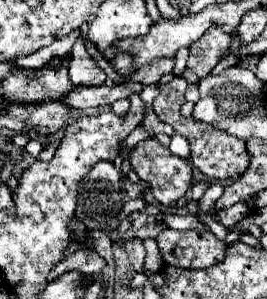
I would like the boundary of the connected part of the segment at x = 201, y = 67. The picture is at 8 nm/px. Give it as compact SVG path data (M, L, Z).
M210 30L198 44L190 48L188 66L182 72L182 78L186 78L190 84L196 84L200 78L212 72L212 68L218 64L220 54L230 48L230 34L224 34L222 30Z

